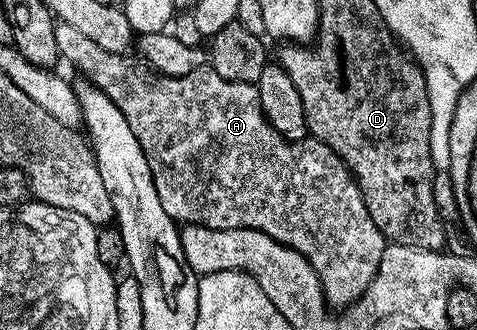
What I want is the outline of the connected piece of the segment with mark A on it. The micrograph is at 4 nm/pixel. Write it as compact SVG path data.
M57 22L54 30L59 56L65 60L66 58L69 59L81 71L80 75L84 79L97 88L101 88L103 94L107 94L107 98L111 98L111 102L115 102L115 106L119 106L119 110L123 110L123 118L127 118L135 138L139 138L139 146L143 146L143 154L147 158L147 166L151 166L151 174L155 182L155 190L159 194L159 202L163 202L163 210L167 210L167 214L172 220L180 222L182 225L198 224L199 226L214 228L215 230L235 230L236 228L259 230L263 234L275 238L280 244L286 244L289 248L293 248L299 254L303 254L309 259L321 283L321 289L325 295L325 303L329 305L330 309L345 310L357 303L357 299L369 289L369 283L372 282L379 270L387 241L379 230L379 226L375 226L375 222L371 222L371 214L367 214L367 202L363 202L363 194L359 190L357 181L353 179L352 172L327 145L312 138L285 140L281 137L270 126L263 114L259 90L256 84L231 82L230 80L219 78L219 74L215 74L212 66L191 70L191 74L186 76L162 76L160 72L149 67L148 64L140 59L134 58L132 60L132 55L103 50L103 46L95 46L95 42L91 42L91 38L87 38L87 34L82 34L80 30L75 30L75 26L67 26Z

